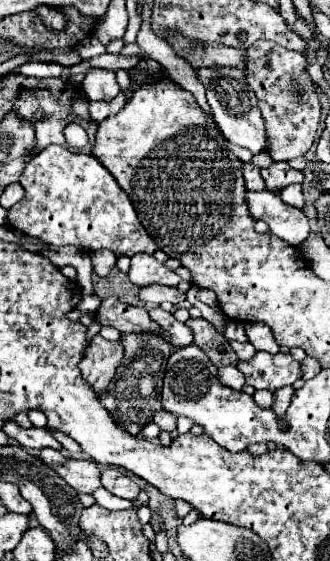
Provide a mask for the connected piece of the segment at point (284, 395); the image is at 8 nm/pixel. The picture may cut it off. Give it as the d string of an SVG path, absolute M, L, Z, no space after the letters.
M284 386L284 388L280 388L280 390L274 394L272 410L274 410L274 414L276 414L278 418L284 416L284 412L286 412L286 408L288 408L288 404L290 404L290 396L292 396L292 394L294 394L294 388L292 388L292 386Z

